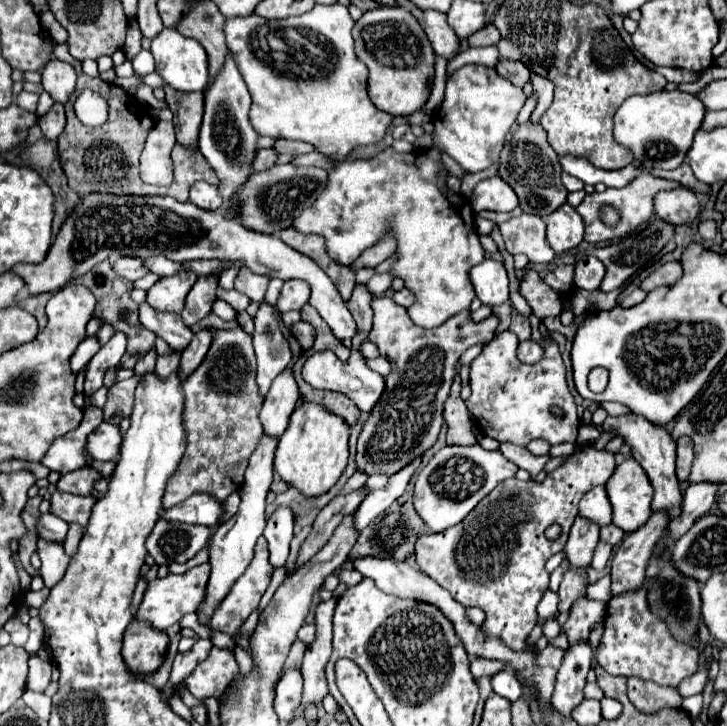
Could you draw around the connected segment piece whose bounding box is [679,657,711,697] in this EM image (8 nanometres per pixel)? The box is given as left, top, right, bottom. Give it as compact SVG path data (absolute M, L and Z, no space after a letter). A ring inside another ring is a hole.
M705 657L705 669L701 669L701 671L697 671L695 675L687 677L687 679L679 685L679 693L681 693L683 697L703 693L703 689L705 689L705 685L707 685L707 673L709 673L709 667L711 667L711 657Z

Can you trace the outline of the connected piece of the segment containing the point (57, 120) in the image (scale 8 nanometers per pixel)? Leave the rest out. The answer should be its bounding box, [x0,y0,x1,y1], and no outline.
[39,103,65,139]

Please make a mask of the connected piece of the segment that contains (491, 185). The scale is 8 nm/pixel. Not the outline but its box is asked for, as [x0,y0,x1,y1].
[471,177,519,213]

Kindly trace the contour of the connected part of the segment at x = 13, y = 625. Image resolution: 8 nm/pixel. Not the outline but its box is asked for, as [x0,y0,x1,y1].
[3,615,29,646]

